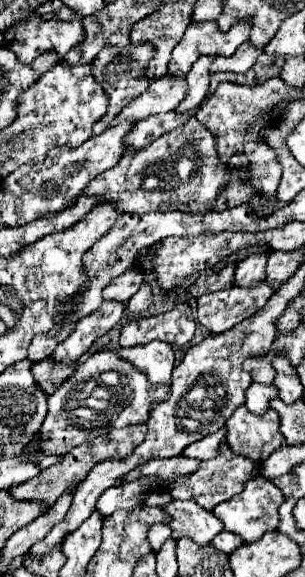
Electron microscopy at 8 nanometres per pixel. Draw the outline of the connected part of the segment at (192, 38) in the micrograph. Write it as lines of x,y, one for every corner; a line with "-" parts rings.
215,21
193,23
187,27
179,45
173,49
169,61
169,75
185,77
201,55
231,57
237,51
237,47
243,41
247,41
247,37
249,37
249,23
245,21
231,27
229,33
221,33

